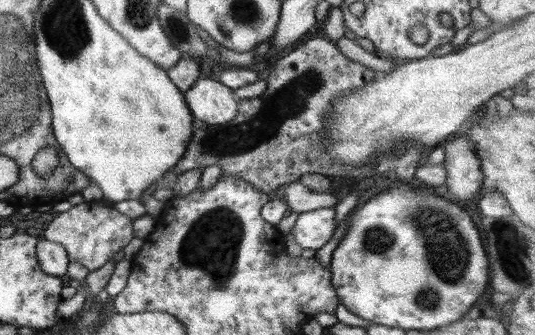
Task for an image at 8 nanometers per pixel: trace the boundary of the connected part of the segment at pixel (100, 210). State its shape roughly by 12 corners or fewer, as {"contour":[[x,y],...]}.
{"contour":[[107,200],[72,206],[41,237],[70,261],[103,267],[134,238]]}

